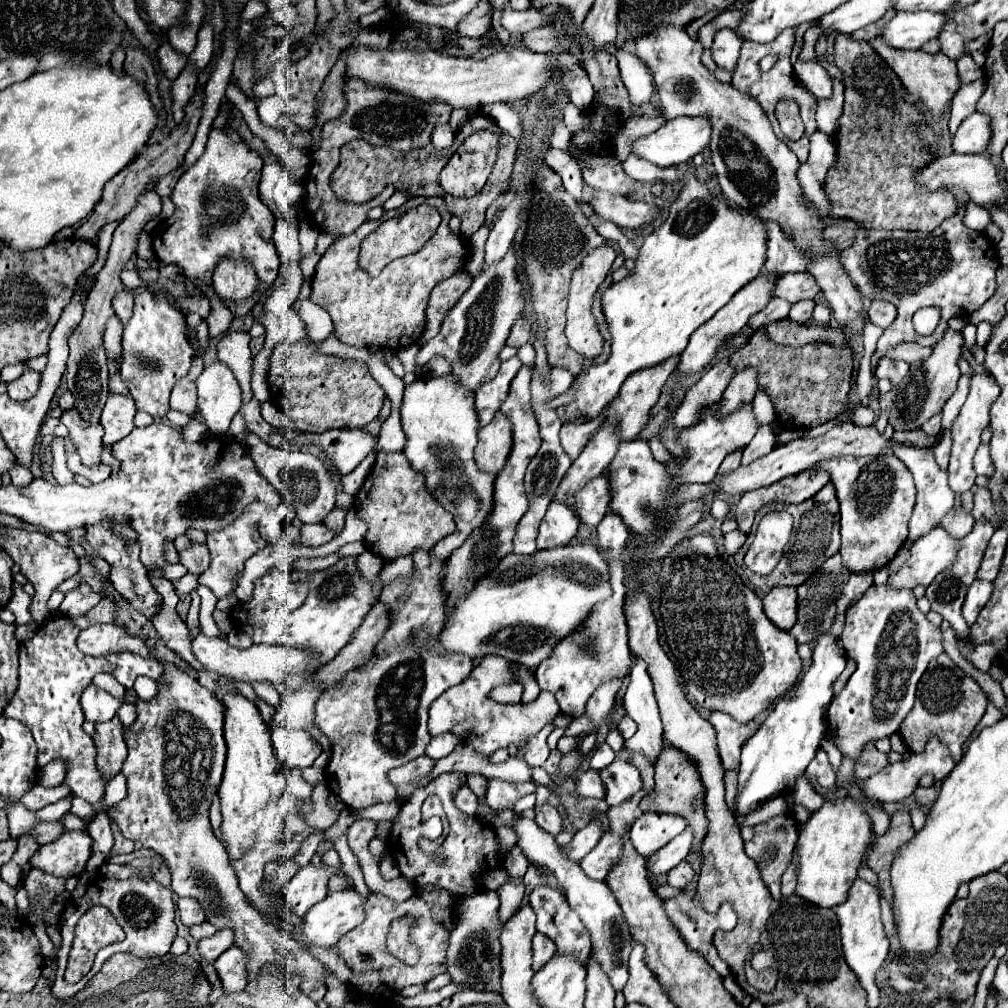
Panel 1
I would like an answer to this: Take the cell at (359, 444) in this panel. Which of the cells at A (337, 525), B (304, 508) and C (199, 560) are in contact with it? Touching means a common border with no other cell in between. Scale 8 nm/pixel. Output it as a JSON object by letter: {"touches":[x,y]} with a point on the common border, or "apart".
{"A":"apart","B":{"touches":[328,465]},"C":"apart"}

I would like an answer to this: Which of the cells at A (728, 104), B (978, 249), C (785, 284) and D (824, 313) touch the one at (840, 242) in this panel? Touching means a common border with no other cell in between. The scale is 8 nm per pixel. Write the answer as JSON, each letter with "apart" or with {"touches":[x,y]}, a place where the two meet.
{"A":{"touches":[827,239]},"B":{"touches":[852,240]},"C":"apart","D":"apart"}

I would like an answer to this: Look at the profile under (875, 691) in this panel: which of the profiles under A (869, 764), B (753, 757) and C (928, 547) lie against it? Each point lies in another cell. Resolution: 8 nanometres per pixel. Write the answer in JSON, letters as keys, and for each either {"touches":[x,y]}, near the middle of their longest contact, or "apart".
{"A":{"touches":[862,750]},"B":{"touches":[827,716]},"C":{"touches":[898,588]}}

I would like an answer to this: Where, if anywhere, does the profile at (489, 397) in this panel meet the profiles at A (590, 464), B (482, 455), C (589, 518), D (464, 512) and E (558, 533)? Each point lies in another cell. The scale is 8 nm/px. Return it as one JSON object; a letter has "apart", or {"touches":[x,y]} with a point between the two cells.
{"A":"apart","B":{"touches":[490,420]},"C":"apart","D":{"touches":[476,411]},"E":"apart"}

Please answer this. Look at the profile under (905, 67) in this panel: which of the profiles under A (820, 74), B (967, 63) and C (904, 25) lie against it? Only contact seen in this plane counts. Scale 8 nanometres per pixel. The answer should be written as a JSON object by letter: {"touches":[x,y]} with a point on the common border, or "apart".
{"A":"apart","B":{"touches":[958,72]},"C":{"touches":[895,47]}}

